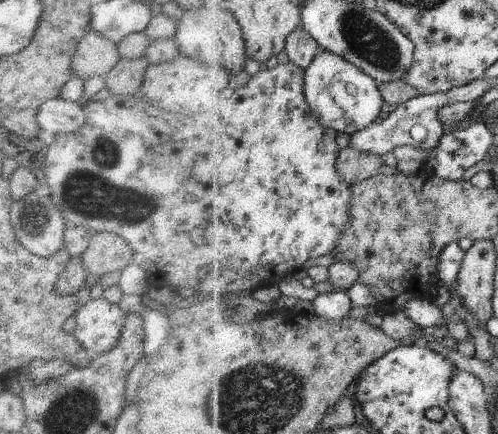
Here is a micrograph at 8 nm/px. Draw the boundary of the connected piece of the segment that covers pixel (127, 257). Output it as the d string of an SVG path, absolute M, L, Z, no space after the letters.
M109 232L94 233L83 252L83 267L88 274L98 278L111 272L121 273L138 259L132 254L134 251L131 246L121 236Z

